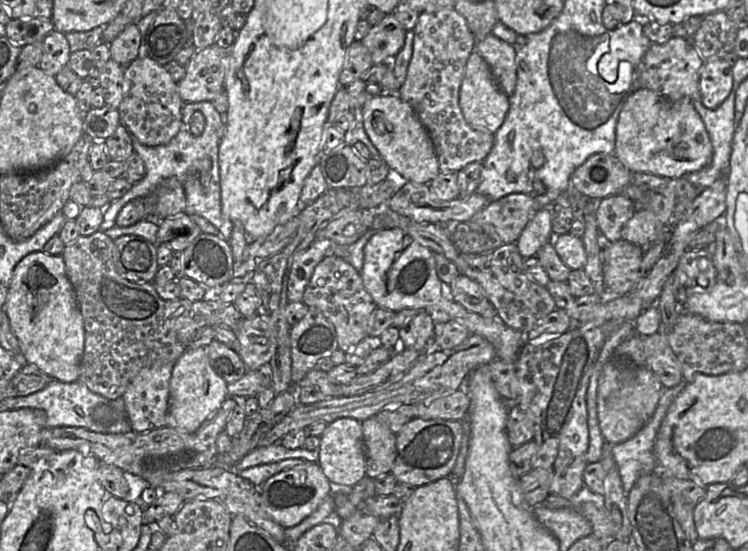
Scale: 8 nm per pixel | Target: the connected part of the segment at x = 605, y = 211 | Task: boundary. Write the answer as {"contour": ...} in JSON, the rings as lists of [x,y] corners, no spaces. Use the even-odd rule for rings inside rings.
{"contour":[[[622,194],[599,200],[596,207],[596,219],[604,240],[607,243],[614,243],[622,239],[622,228],[635,212],[636,204]]]}

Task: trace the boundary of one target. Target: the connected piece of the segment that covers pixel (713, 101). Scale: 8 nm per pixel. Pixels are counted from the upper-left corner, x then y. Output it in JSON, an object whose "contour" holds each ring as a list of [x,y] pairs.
{"contour":[[[719,57],[706,59],[699,77],[699,93],[704,106],[708,109],[719,107],[732,87],[732,67]]]}

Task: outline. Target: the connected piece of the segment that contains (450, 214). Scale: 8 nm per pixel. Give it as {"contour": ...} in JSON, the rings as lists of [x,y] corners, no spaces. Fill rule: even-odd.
{"contour":[[[403,181],[403,186],[388,201],[382,203],[378,208],[367,210],[371,211],[374,216],[380,213],[396,212],[411,218],[417,223],[456,224],[470,221],[476,213],[483,210],[491,202],[486,196],[477,192],[465,198],[442,201],[430,191],[428,184]]]}

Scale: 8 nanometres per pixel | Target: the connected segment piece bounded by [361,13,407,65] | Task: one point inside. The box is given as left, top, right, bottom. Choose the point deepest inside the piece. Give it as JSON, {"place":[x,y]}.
{"place":[384,40]}

